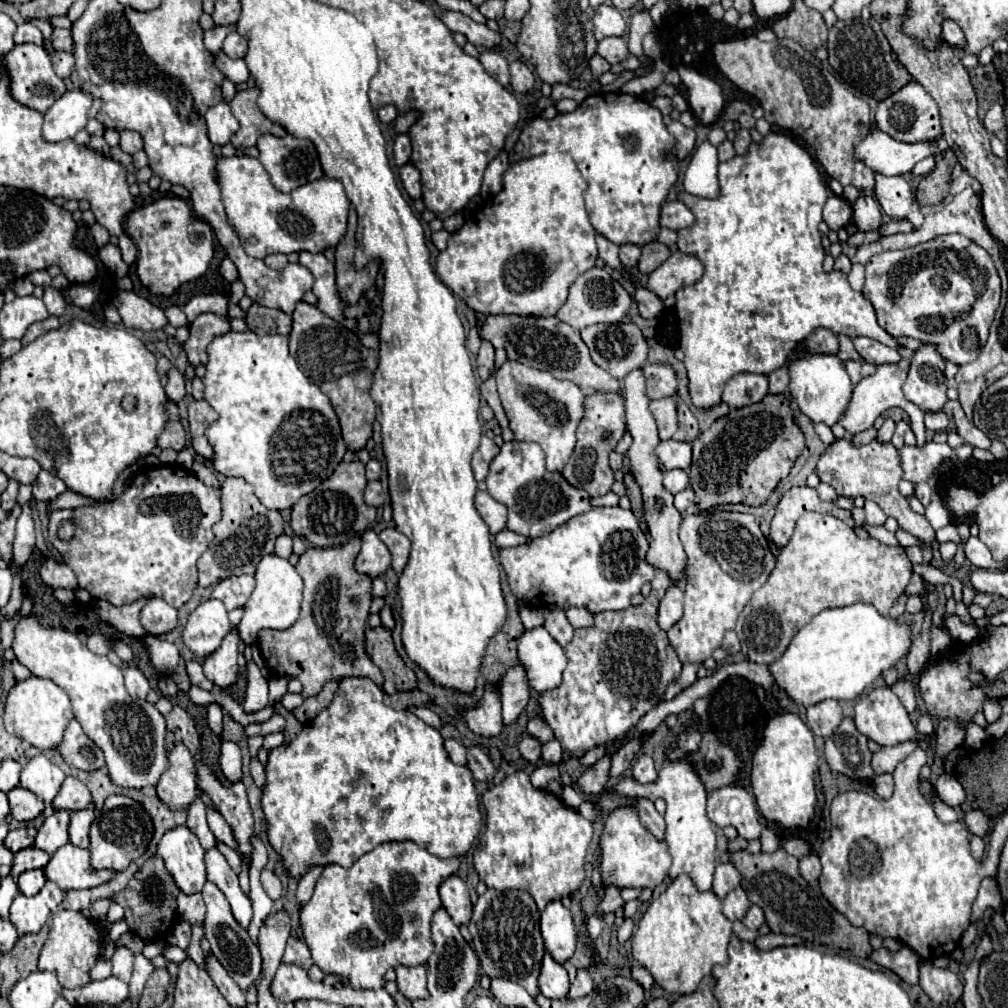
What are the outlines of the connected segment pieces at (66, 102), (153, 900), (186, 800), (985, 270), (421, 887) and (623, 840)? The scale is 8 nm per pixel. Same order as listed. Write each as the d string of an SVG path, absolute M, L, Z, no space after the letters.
M82 90L66 92L54 102L54 106L44 114L44 138L48 142L62 142L74 138L88 122L88 110L92 106L92 96Z
M152 856L144 862L140 872L128 882L128 886L114 896L114 900L128 908L130 914L126 914L126 922L130 926L130 932L138 934L142 940L156 942L164 940L172 930L178 892L180 888L174 884L174 878L164 866L164 860L160 860L160 856Z
M176 744L168 756L170 768L156 786L158 798L170 810L188 810L198 796L196 768L192 766L192 754L184 744Z
M946 234L936 240L904 248L886 250L870 258L866 264L864 296L872 300L880 326L892 336L910 336L920 342L932 342L944 360L954 364L968 364L976 360L978 352L988 340L988 328L1000 302L1000 278L990 254L960 234Z
M408 840L380 844L350 868L328 864L316 882L310 902L300 908L300 928L314 964L324 974L336 974L344 978L348 986L364 990L380 990L386 982L384 974L388 968L426 964L434 952L430 918L442 906L438 888L446 878L458 872L458 866L460 858L436 858Z
M622 806L612 810L604 820L604 830L598 844L602 848L600 872L604 886L614 884L618 888L656 888L664 882L672 862L668 846L640 824L634 808Z

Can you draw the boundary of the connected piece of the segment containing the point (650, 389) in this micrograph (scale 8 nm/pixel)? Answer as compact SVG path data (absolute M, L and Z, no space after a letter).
M646 364L642 370L646 376L646 392L652 400L676 394L678 380L672 364Z

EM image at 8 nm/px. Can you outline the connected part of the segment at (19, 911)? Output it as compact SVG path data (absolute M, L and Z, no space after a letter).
M48 880L36 896L16 896L10 906L10 922L16 926L18 934L36 934L44 926L46 918L58 908L62 898L64 892Z

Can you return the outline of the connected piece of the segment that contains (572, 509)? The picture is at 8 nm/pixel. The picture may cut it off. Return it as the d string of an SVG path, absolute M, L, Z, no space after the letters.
M504 442L500 452L490 462L486 486L488 494L508 508L508 530L526 538L544 536L560 524L568 522L572 516L578 516L592 508L588 492L568 484L560 472L550 474L546 470L544 452L534 442Z

